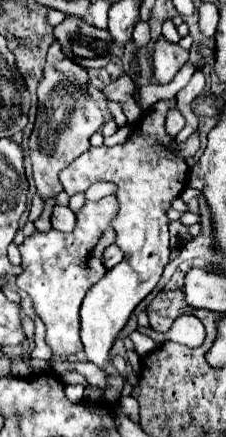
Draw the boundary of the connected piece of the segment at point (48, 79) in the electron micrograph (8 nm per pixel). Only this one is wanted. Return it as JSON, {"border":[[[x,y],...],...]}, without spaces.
{"border":[[[53,43],[47,53],[47,63],[43,67],[43,77],[37,85],[37,119],[35,129],[29,137],[29,157],[33,163],[33,179],[37,191],[43,199],[55,197],[63,191],[59,183],[59,171],[73,163],[81,153],[85,153],[91,143],[91,135],[103,127],[103,111],[97,101],[89,95],[89,75],[71,59],[65,59],[59,43]]]}

